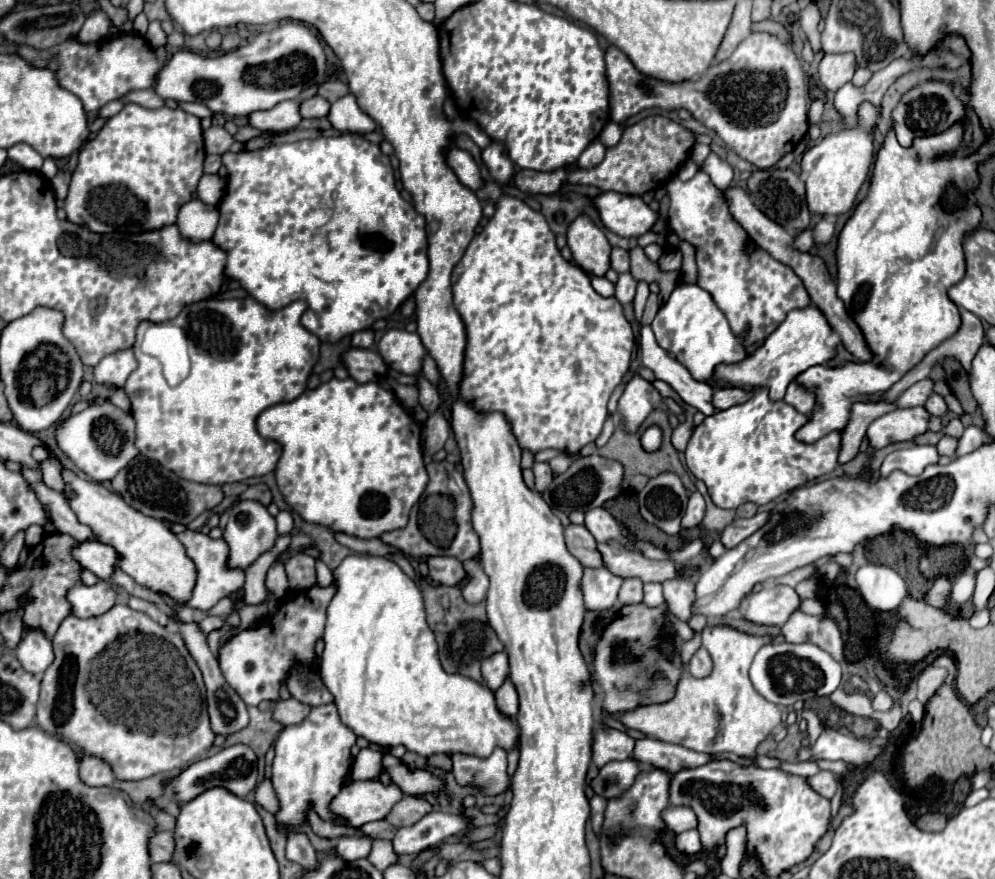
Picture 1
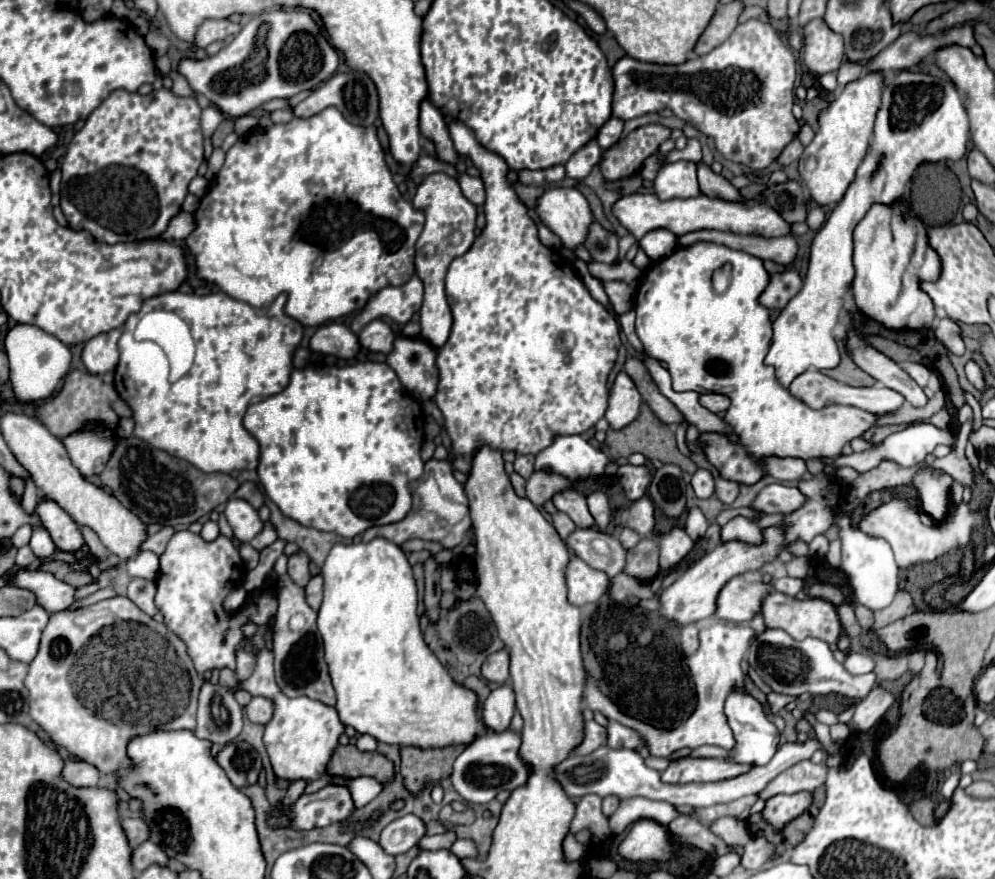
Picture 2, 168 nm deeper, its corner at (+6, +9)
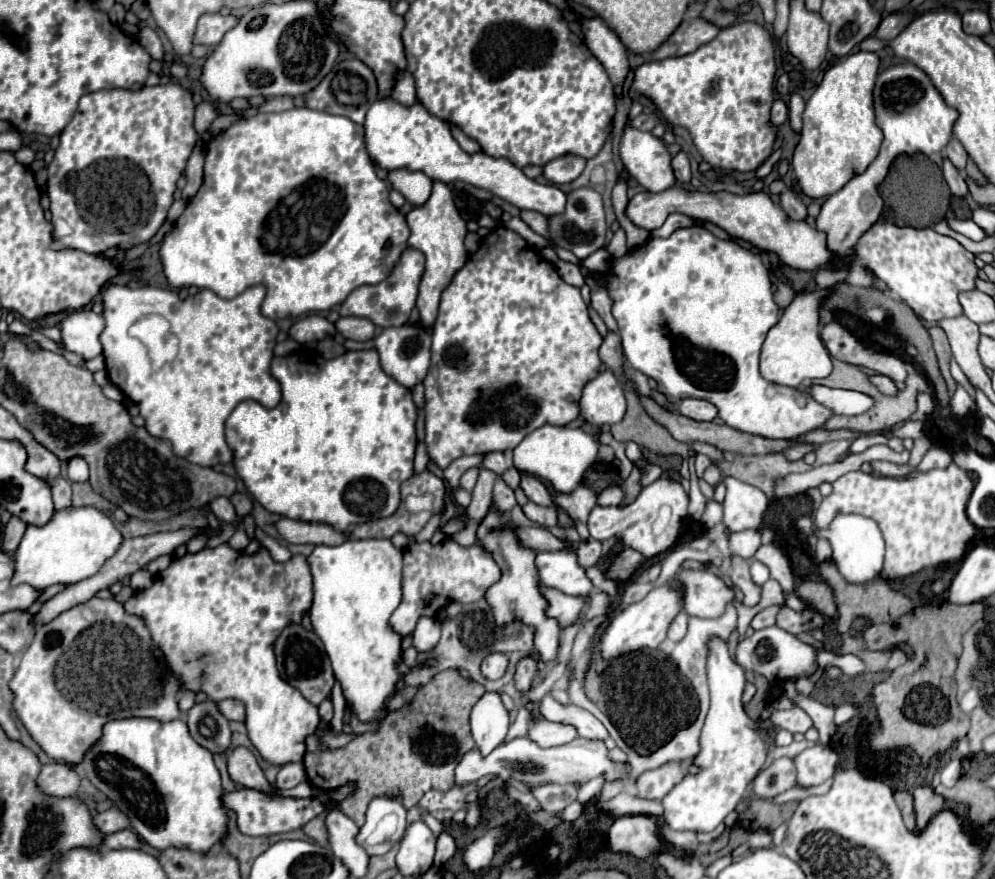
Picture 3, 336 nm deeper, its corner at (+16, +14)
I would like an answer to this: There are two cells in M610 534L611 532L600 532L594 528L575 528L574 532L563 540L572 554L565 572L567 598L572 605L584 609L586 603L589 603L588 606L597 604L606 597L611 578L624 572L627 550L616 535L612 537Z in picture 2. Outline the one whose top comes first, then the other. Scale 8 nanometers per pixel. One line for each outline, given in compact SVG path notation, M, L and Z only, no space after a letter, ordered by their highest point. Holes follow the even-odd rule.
M575 528L563 542L573 556L582 559L592 569L602 571L608 578L624 572L627 550L619 538L611 532L600 532L594 528Z
M572 555L566 566L565 581L568 602L584 609L586 603L591 606L606 597L611 578Z

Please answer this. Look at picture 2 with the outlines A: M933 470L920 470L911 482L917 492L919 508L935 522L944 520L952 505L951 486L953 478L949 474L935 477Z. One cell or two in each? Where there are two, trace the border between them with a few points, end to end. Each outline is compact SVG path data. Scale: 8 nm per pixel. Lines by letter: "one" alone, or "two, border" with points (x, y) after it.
A: one

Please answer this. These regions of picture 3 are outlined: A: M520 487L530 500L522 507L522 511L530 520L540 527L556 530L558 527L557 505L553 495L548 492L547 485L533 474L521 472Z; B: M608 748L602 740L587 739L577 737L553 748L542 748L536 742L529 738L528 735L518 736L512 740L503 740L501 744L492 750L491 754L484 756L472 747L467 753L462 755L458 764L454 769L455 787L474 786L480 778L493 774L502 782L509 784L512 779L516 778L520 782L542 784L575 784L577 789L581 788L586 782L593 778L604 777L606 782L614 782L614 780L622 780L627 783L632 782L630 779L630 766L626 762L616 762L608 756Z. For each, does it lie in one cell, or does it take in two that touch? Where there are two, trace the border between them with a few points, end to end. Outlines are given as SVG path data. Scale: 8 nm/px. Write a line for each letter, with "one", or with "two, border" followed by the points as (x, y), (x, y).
A: two, border (530, 501), (543, 505), (556, 508)
B: one

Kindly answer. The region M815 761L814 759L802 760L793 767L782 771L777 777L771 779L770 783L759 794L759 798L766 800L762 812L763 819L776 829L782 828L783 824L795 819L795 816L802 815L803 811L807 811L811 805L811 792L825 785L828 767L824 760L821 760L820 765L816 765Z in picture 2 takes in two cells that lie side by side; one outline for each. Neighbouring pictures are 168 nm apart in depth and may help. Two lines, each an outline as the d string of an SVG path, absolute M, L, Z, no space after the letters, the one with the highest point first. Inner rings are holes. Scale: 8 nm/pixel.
M814 759L802 760L782 771L777 777L771 779L759 794L759 798L767 800L775 795L812 792L825 785L828 767L824 760L821 760L820 765L816 765L815 761Z
M807 791L792 795L775 795L766 800L762 812L763 819L776 829L782 828L783 824L795 819L795 816L802 815L803 811L807 811L811 800L811 792Z

